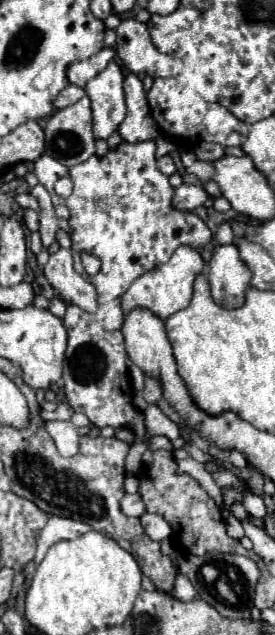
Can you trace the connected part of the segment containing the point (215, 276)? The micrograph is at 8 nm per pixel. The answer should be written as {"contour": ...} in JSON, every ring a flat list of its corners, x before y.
{"contour":[[216,245,210,259,208,281,212,289,212,299,226,307,234,309,244,303,244,291,250,285,250,269,240,259,238,247,232,245]]}

